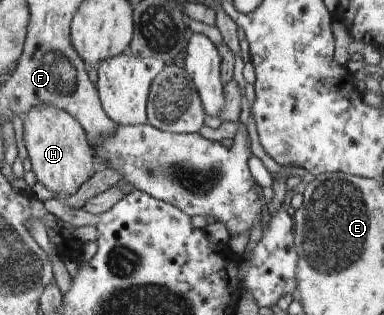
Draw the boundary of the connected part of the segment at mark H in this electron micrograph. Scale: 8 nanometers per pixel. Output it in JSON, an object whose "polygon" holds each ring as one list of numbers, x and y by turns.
{"polygon":[[41,103,29,109,24,122,24,141,32,171,38,182,56,194,57,200,64,201,75,194,95,174,93,152,87,144,85,131,74,116,53,105]]}

